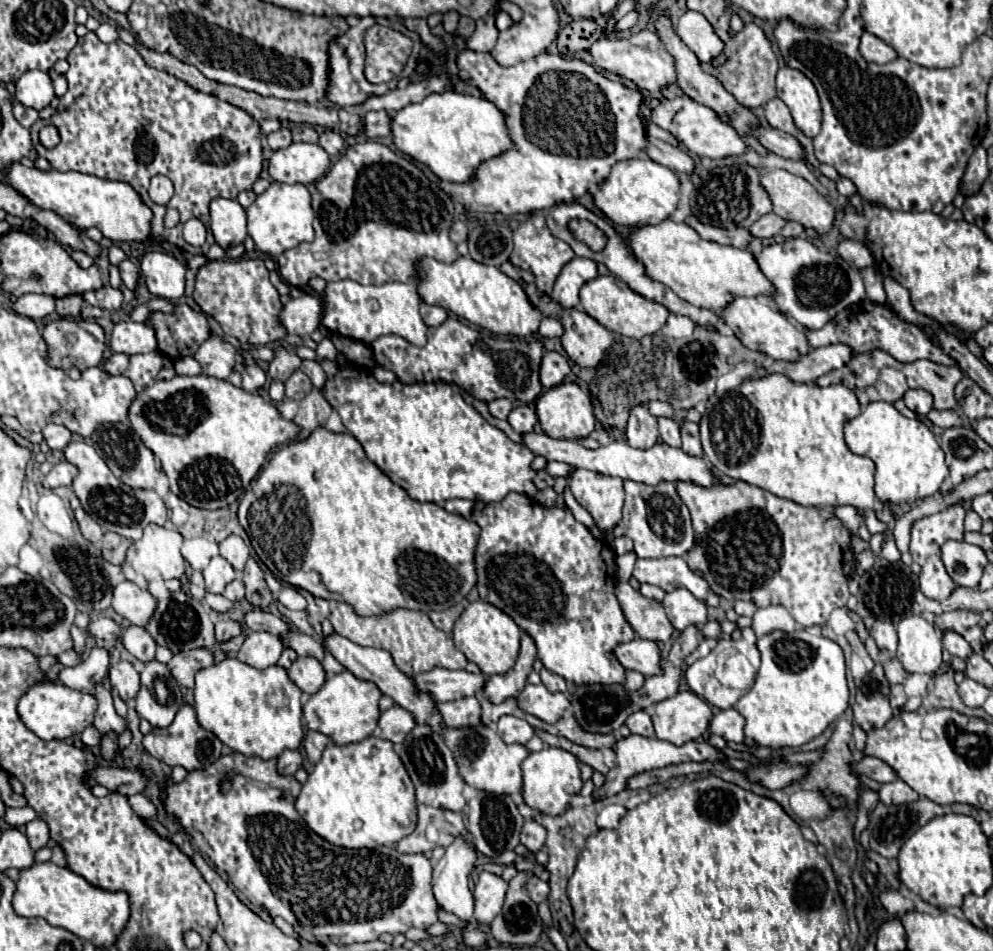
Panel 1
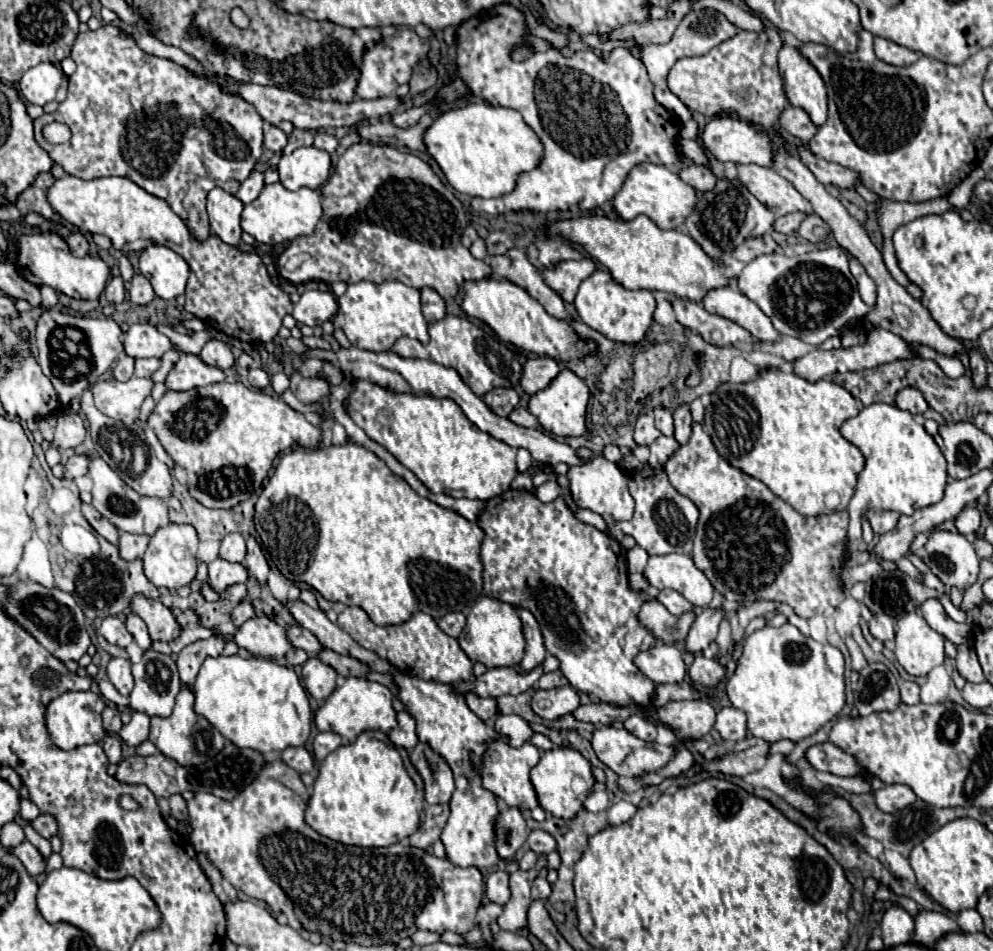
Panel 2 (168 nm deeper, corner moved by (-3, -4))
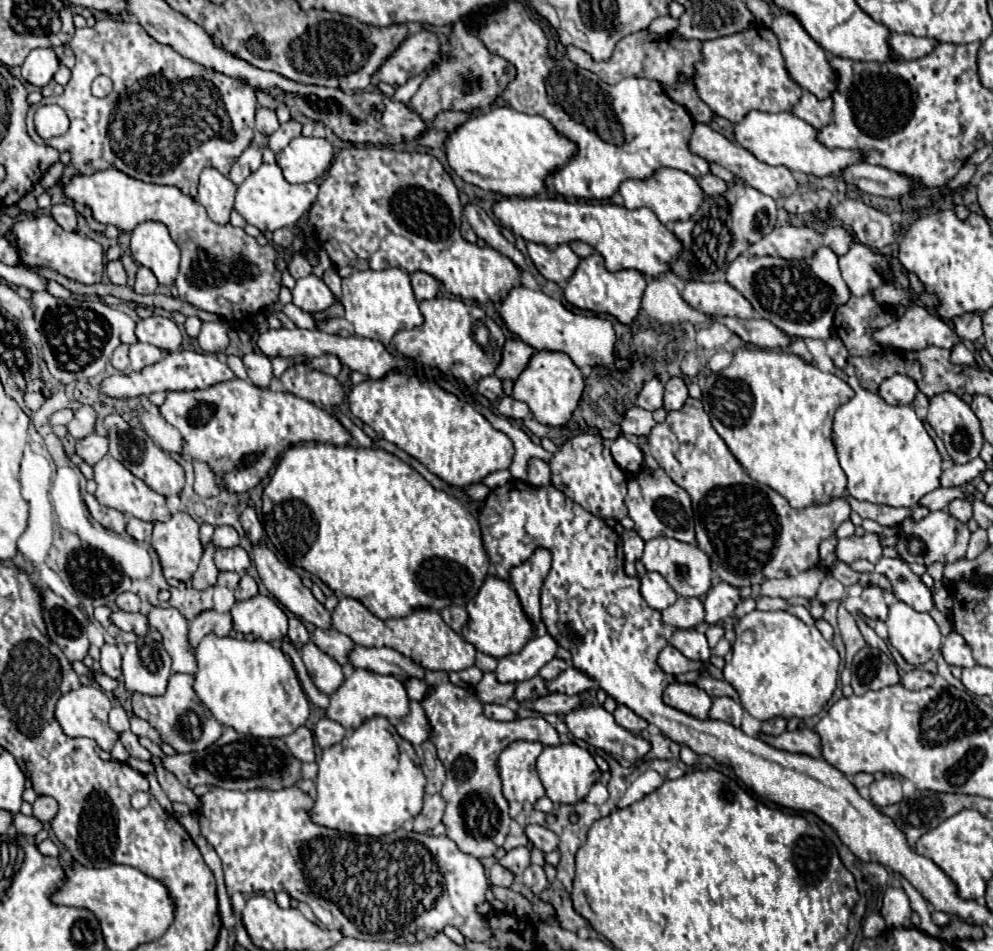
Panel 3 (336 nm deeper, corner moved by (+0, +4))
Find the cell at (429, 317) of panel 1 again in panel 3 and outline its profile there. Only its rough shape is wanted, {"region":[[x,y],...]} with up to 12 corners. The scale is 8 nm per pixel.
{"region":[[413,272],[417,302],[431,300],[439,282],[425,272]]}

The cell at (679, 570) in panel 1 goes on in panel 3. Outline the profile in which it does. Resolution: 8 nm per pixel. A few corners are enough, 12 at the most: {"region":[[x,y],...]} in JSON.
{"region":[[673,538],[645,542],[641,562],[679,596],[711,588],[709,558]]}

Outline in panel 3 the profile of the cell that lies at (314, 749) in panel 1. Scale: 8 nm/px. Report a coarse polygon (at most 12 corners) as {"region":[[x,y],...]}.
{"region":[[323,718],[313,734],[321,748],[343,740],[345,728]]}

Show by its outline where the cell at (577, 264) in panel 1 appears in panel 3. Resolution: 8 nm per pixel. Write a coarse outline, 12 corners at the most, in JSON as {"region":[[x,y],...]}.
{"region":[[527,244],[539,274],[567,282],[581,262],[569,244]]}

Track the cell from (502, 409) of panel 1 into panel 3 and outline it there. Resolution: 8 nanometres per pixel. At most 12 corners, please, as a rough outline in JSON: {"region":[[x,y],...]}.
{"region":[[487,376],[477,384],[477,392],[489,402],[505,394],[497,376]]}

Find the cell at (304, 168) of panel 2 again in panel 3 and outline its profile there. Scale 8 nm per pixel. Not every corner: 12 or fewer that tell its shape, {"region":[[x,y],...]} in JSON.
{"region":[[293,138],[277,154],[289,184],[319,180],[333,162],[323,138]]}

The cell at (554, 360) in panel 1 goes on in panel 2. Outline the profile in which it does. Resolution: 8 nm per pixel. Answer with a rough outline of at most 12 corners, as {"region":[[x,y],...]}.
{"region":[[548,356],[528,358],[520,378],[526,394],[546,388],[560,364]]}

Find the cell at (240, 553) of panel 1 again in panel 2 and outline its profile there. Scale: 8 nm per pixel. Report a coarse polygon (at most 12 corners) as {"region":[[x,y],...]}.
{"region":[[228,534],[220,544],[220,558],[244,564],[242,534]]}

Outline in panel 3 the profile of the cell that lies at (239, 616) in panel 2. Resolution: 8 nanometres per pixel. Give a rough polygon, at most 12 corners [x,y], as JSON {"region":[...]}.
{"region":[[241,576],[235,600],[243,602],[257,596],[257,584],[251,576]]}

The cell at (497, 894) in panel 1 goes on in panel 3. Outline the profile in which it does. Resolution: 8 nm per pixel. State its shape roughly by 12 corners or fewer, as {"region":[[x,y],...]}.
{"region":[[499,862],[489,870],[493,886],[509,888],[515,880]]}

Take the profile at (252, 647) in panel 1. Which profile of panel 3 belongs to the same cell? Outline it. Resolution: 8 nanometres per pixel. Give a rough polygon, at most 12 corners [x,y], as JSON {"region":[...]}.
{"region":[[269,596],[235,602],[239,634],[287,636],[287,616]]}

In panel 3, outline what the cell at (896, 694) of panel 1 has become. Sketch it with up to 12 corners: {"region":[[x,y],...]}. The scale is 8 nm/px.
{"region":[[911,670],[901,680],[907,690],[931,686],[933,676]]}

